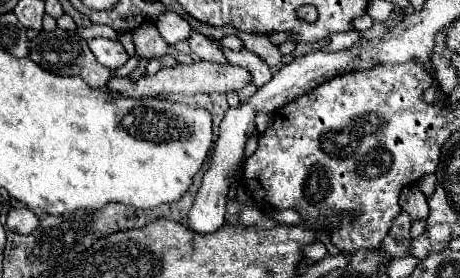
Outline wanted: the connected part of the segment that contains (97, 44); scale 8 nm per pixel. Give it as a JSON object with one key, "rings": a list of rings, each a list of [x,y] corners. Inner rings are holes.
{"rings":[[[91,38],[89,48],[95,54],[95,58],[109,66],[111,70],[123,66],[129,60],[129,54],[125,52],[123,44],[119,40],[109,40],[109,38]]]}

